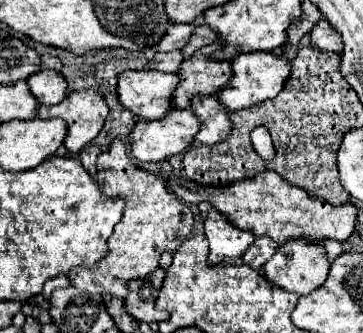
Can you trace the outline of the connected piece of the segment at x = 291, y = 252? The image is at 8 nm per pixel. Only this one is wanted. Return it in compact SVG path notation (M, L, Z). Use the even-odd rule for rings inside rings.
M285 242L263 266L263 270L269 282L279 284L279 288L287 292L303 296L323 286L329 266L331 264L323 246L307 246L307 242Z

